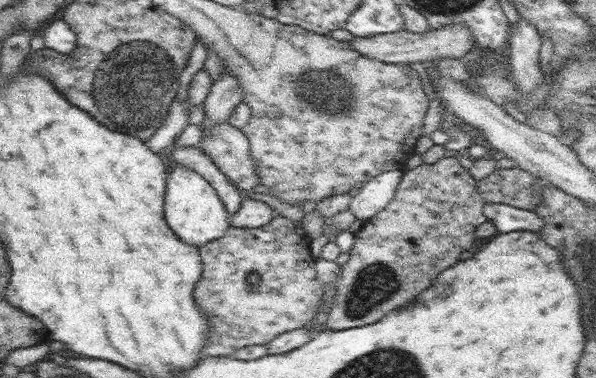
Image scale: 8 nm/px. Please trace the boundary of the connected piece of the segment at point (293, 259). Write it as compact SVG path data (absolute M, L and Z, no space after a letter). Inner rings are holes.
M275 211L275 216L271 218L271 222L267 223L263 227L258 228L239 228L230 227L223 237L219 237L216 241L211 241L209 244L203 245L199 248L200 257L202 261L203 272L201 272L201 278L199 282L195 284L195 290L193 290L193 297L195 297L195 303L197 307L201 309L201 313L207 317L207 323L209 323L209 330L207 330L207 338L205 338L205 344L201 348L201 354L203 356L230 356L235 351L245 346L250 345L268 345L273 341L275 337L291 330L296 330L301 327L307 327L311 321L315 320L316 315L321 311L322 296L324 295L321 282L317 278L316 272L316 258L311 254L310 244L312 242L311 236L303 231L303 227L298 221L292 221L288 218L281 216L279 212Z

